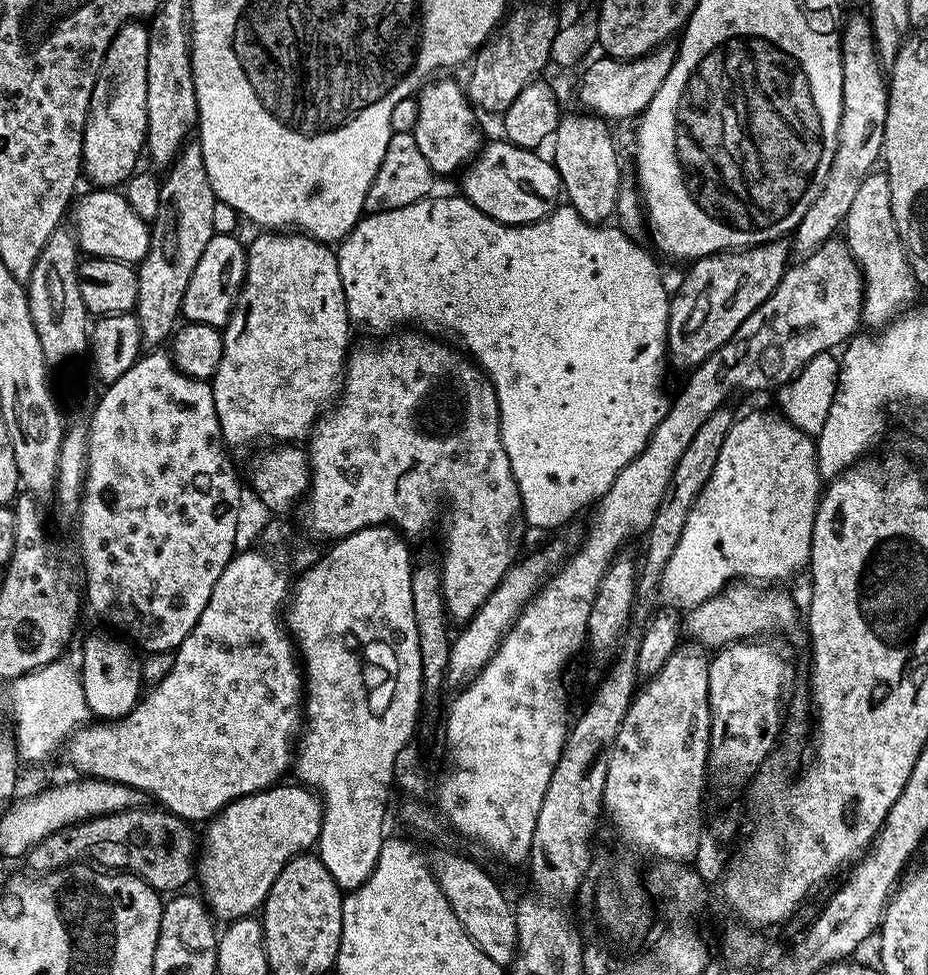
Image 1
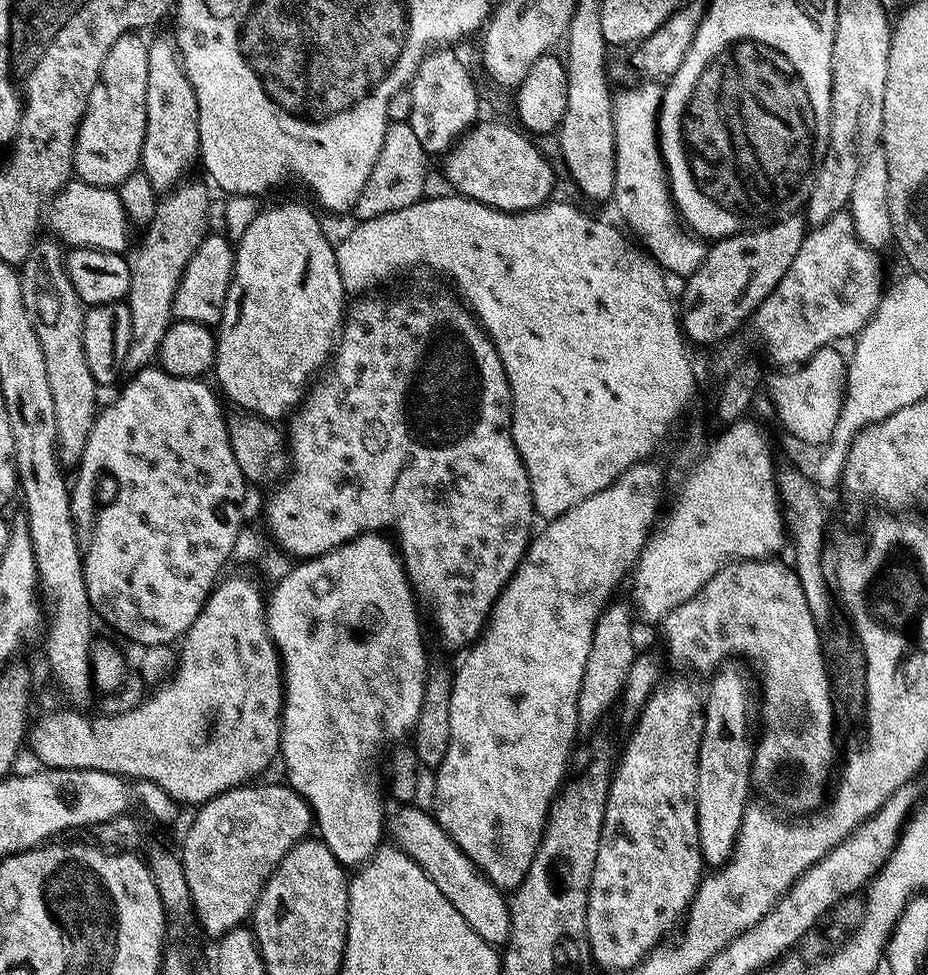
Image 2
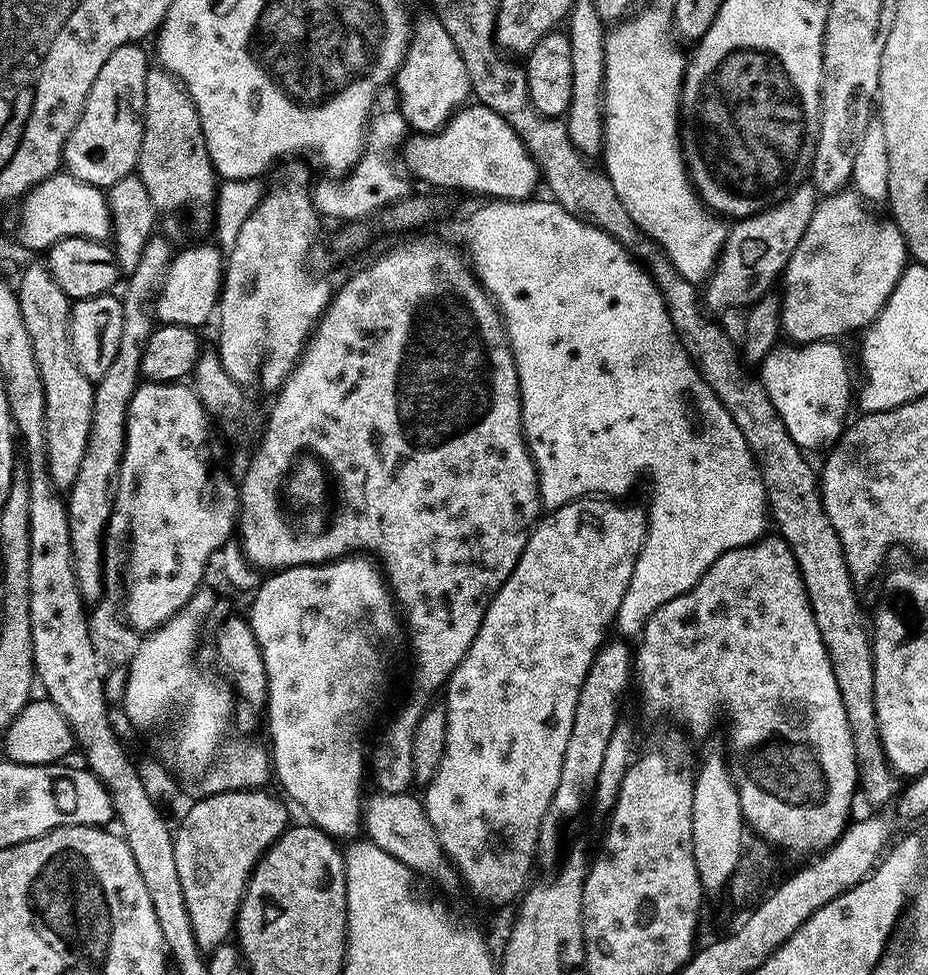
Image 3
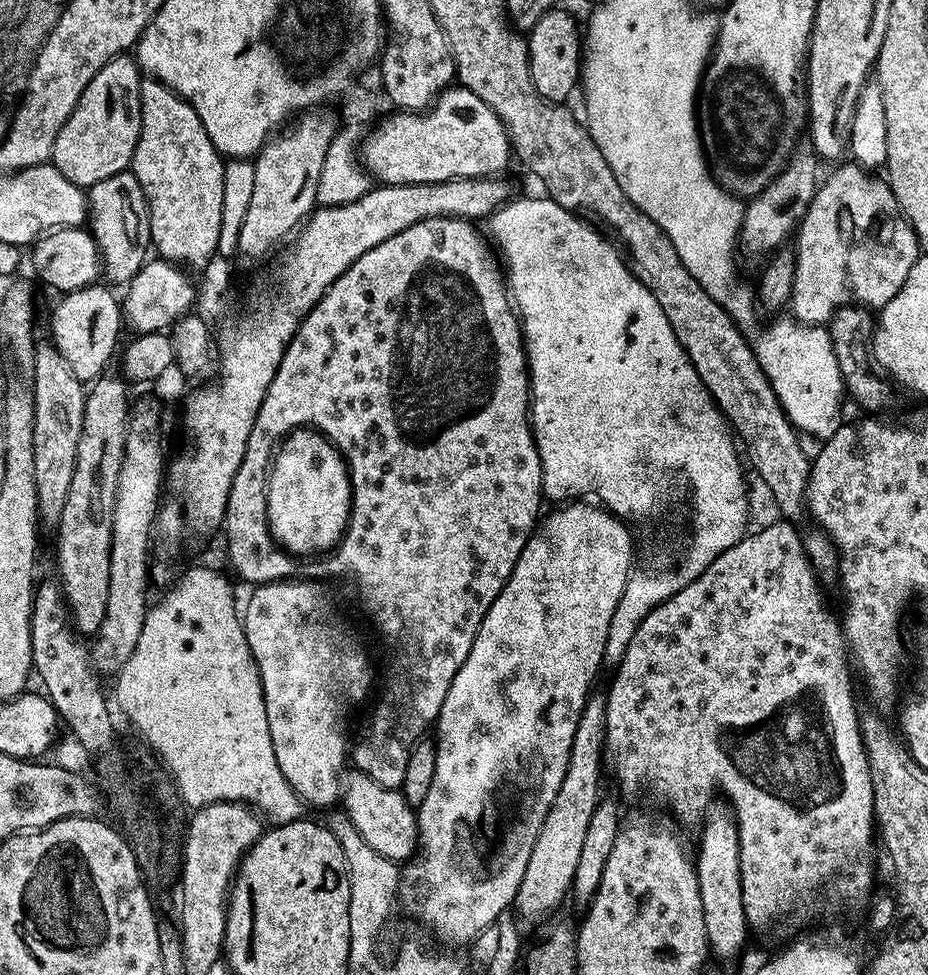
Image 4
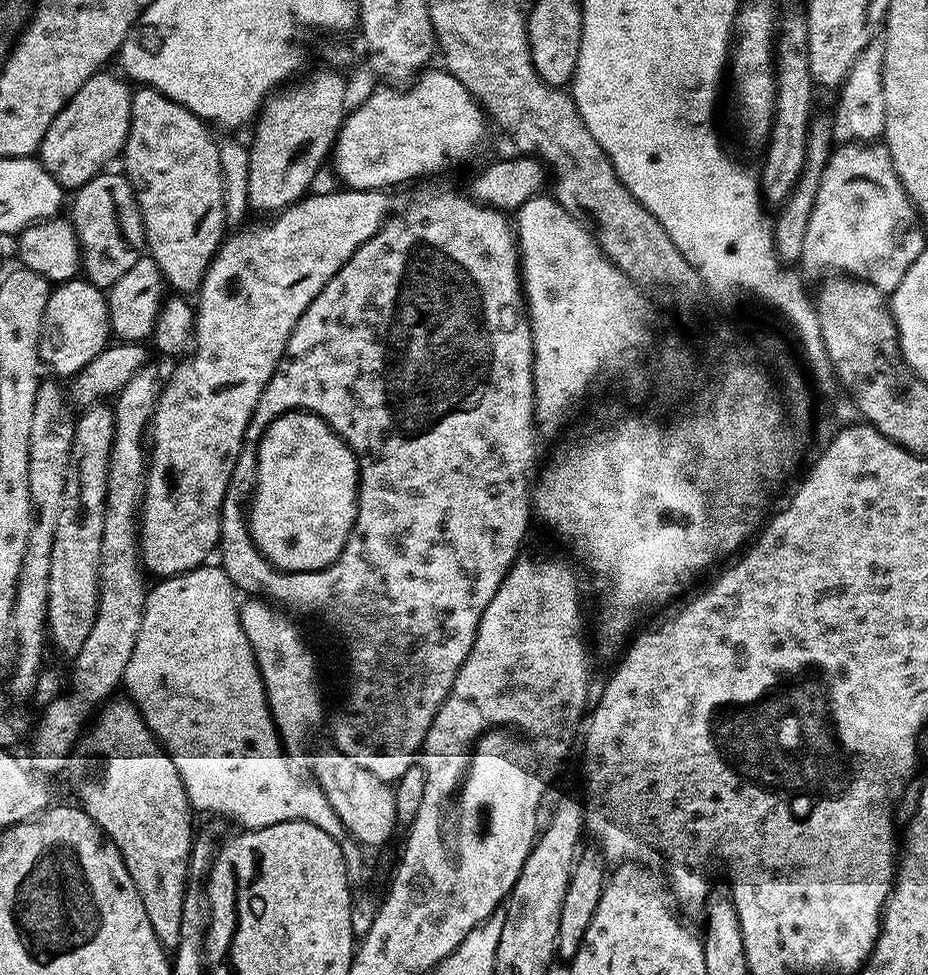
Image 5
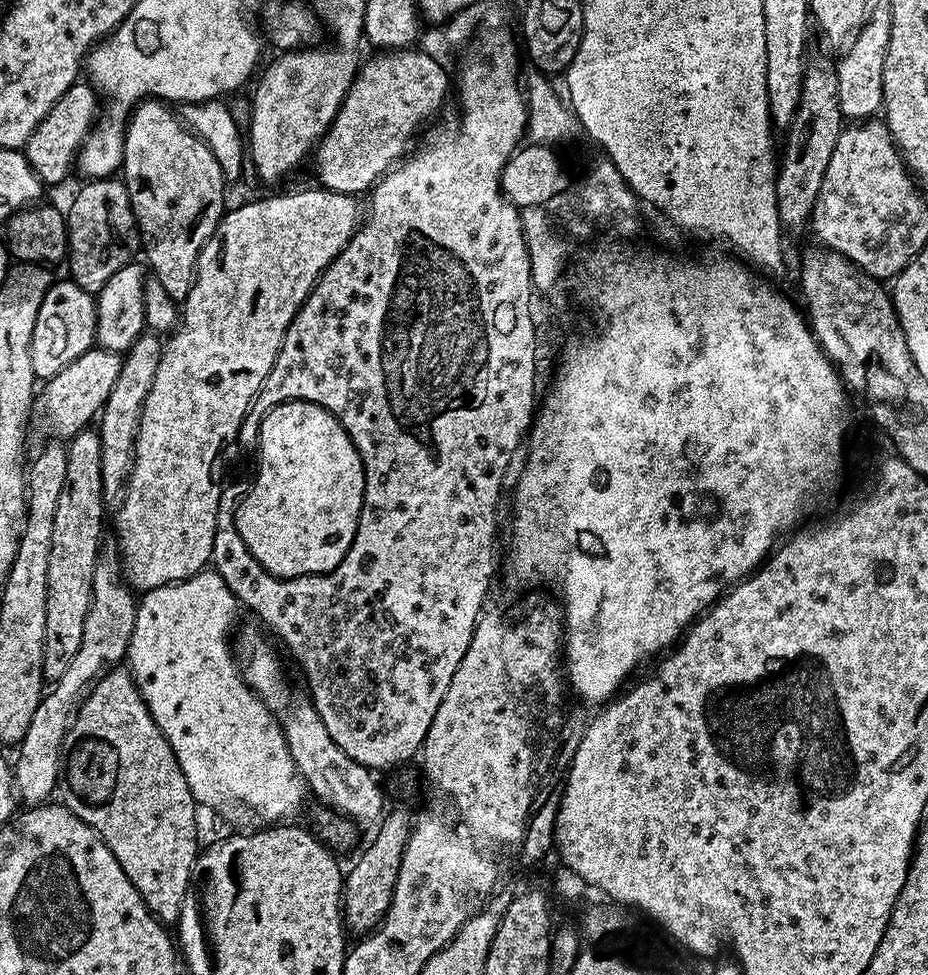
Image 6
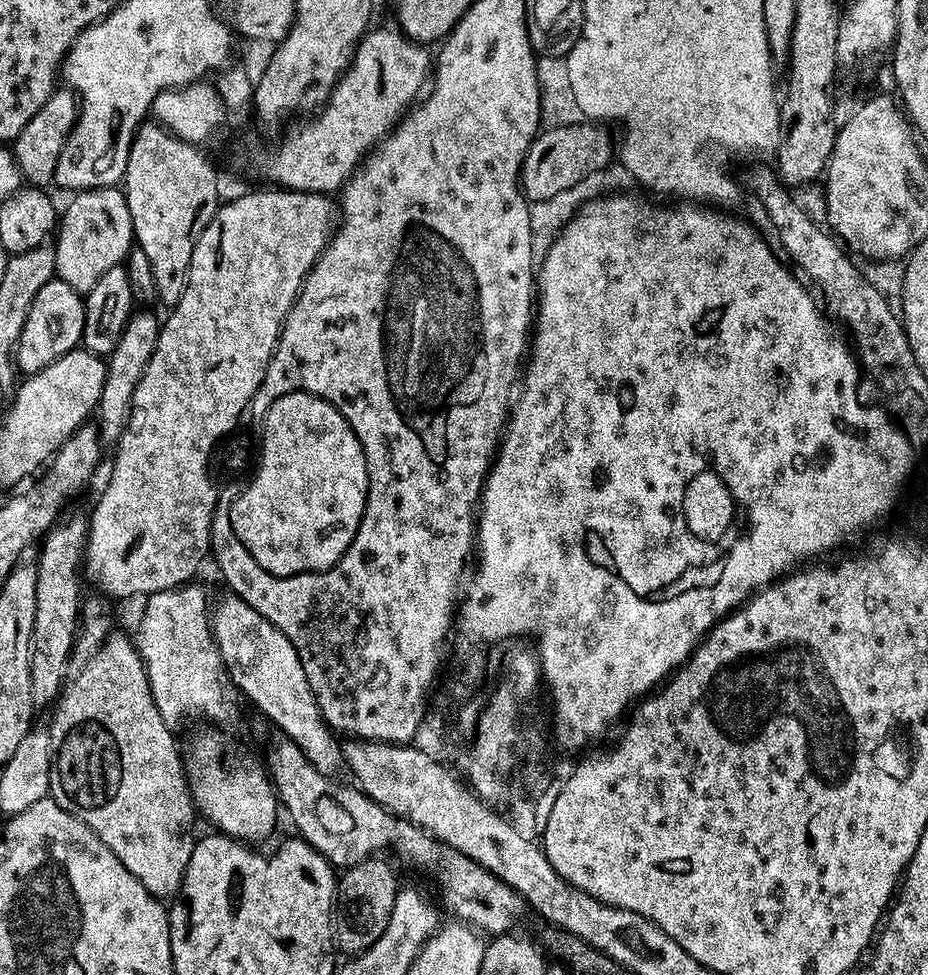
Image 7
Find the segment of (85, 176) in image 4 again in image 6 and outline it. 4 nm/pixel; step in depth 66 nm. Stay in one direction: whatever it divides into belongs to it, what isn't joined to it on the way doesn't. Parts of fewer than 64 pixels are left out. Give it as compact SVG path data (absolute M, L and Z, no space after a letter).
M91 83L72 84L70 90L66 90L66 94L62 94L62 98L58 98L54 110L50 110L50 114L46 114L46 118L42 118L42 122L38 122L34 134L30 134L22 151L30 162L34 174L38 174L41 184L45 186L60 184L67 178L71 168L73 171L78 160L80 145L88 139L88 133L92 131L94 121L98 116L95 95L97 96L97 93Z

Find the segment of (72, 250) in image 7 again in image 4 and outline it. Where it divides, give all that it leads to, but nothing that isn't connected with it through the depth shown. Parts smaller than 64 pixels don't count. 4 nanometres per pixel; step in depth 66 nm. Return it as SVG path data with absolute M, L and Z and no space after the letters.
M129 170L110 174L110 178L102 178L102 182L87 189L86 199L90 209L90 231L100 251L103 279L113 280L108 281L113 285L127 286L134 274L142 270L152 248L146 194L142 194L138 178L134 178L134 174Z

